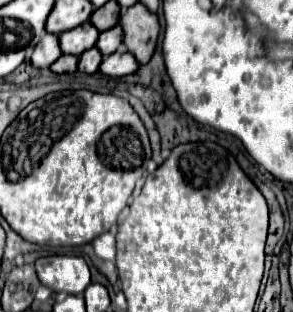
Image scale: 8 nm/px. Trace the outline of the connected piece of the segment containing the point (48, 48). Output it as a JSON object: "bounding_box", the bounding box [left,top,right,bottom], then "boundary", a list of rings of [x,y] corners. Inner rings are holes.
{"bounding_box":[31,34,61,68],"boundary":[[[45,34],[43,40],[37,44],[33,56],[31,56],[31,64],[35,68],[49,68],[59,56],[61,56],[61,50],[59,50],[57,36],[55,34]]]}

